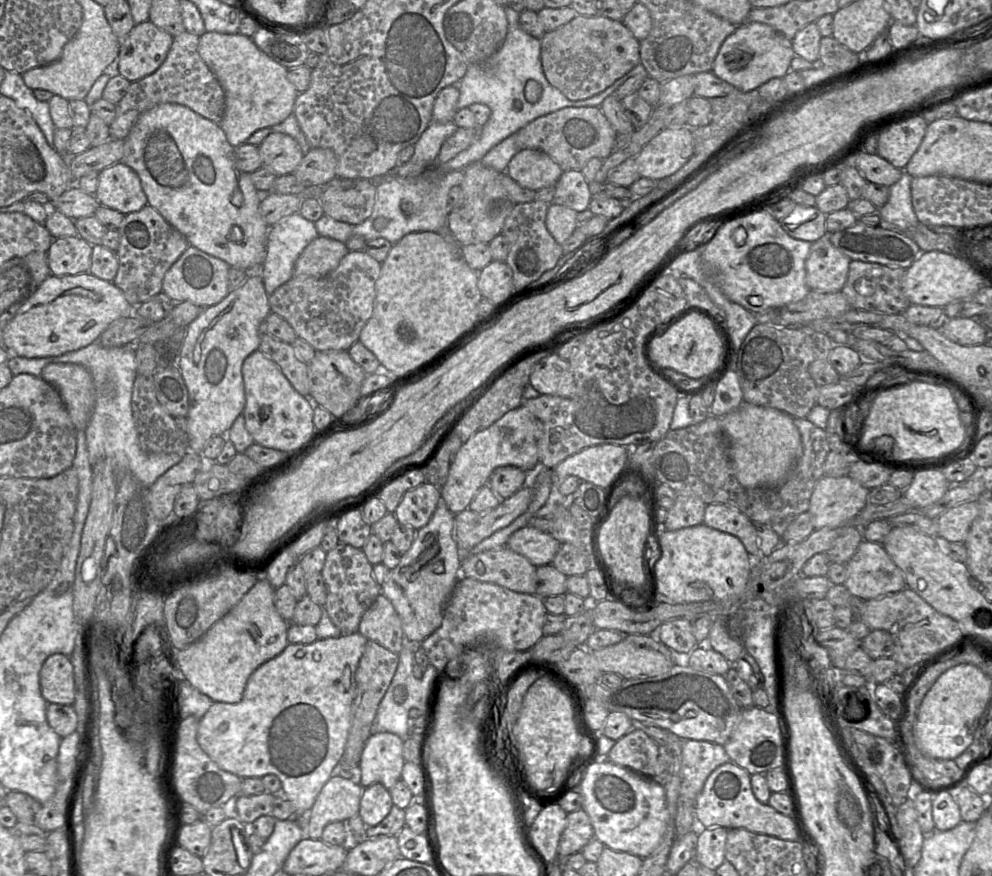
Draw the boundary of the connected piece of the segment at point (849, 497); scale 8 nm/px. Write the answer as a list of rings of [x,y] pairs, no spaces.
[[[849,475],[822,476],[814,487],[808,510],[814,530],[848,524],[868,503],[869,490]]]

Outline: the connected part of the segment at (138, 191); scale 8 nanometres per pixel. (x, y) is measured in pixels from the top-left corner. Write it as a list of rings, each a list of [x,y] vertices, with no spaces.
[[[123,162],[101,170],[94,195],[100,205],[126,215],[147,205],[147,197],[137,174]]]

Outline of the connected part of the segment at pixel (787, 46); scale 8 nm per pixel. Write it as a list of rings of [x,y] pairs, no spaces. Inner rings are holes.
[[[745,21],[722,43],[714,60],[711,72],[742,92],[758,89],[773,78],[784,78],[790,71],[795,56],[791,40],[773,27]]]

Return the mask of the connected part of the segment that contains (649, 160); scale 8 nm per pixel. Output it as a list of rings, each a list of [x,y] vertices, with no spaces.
[[[688,126],[680,128],[664,128],[654,136],[635,157],[641,177],[659,181],[676,173],[693,155],[694,139],[692,129]]]

